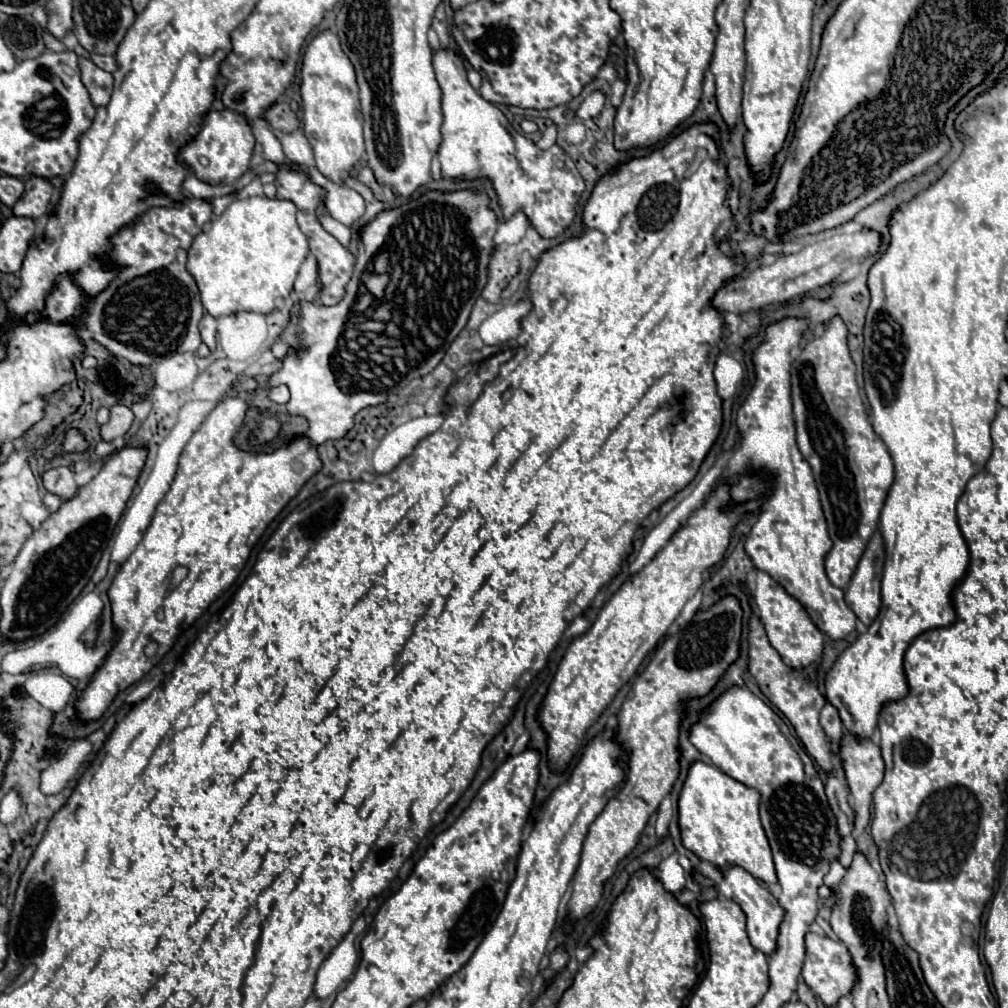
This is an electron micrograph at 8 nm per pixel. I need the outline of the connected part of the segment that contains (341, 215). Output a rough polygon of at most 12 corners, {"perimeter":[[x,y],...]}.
{"perimeter":[[316,168],[306,170],[326,188],[328,212],[352,226],[364,214],[364,200],[344,184],[326,180]]}

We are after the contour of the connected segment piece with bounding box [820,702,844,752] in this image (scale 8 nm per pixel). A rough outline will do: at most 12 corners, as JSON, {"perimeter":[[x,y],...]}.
{"perimeter":[[828,702],[820,712],[820,724],[832,750],[844,734],[836,708]]}

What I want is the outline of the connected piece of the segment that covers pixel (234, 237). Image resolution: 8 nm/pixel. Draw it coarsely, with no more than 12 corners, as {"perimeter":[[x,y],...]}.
{"perimeter":[[252,196],[202,230],[186,270],[214,318],[270,314],[308,240]]}

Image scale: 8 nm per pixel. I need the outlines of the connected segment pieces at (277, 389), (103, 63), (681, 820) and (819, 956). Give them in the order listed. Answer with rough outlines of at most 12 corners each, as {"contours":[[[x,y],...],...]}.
{"contours":[[[288,386],[268,390],[268,400],[282,406],[290,400]],[[92,54],[92,62],[106,72],[118,68],[114,56]],[[692,762],[682,844],[776,882],[756,788]],[[804,936],[802,978],[826,1006],[856,982],[844,942]]]}

